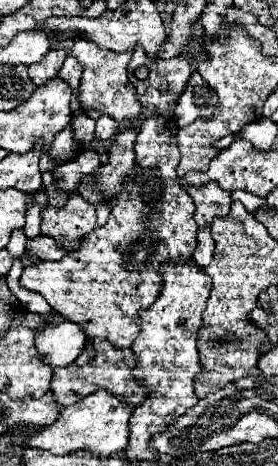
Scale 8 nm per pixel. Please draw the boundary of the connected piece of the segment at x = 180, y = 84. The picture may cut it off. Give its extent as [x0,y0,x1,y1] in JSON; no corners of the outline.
[128,47,190,110]

